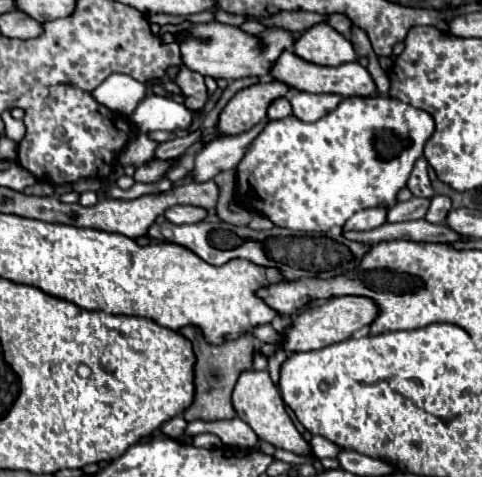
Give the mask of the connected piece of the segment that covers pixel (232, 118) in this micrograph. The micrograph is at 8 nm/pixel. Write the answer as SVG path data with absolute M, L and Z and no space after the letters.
M278 80L258 82L254 86L240 90L222 110L218 120L218 130L202 138L202 146L212 142L214 138L248 132L252 126L256 126L266 118L266 108L270 106L270 102L278 96L284 96L286 92L288 86Z

